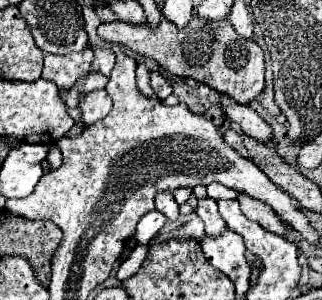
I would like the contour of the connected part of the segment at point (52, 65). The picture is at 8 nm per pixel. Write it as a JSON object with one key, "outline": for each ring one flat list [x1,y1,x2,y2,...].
{"outline":[[83,49,79,53,69,55,45,55,45,67,43,67,43,79,53,81,59,89,73,87,73,83,91,71,93,61,93,49]]}

